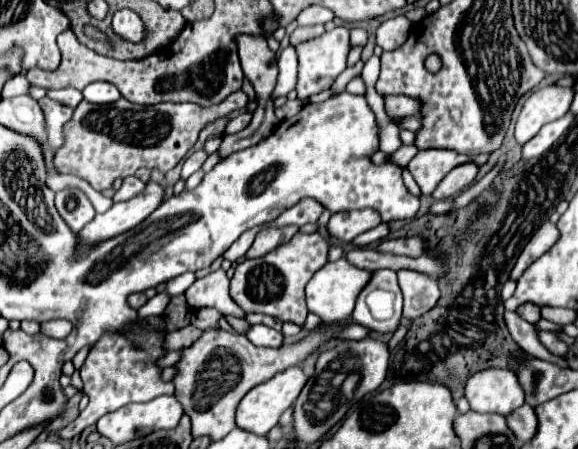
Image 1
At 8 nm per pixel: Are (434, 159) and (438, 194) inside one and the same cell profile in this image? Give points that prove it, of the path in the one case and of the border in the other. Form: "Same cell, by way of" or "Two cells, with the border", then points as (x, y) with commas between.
Two cells, with the border (429, 197), (436, 189), (436, 186), (442, 181), (442, 178), (445, 178), (452, 168), (471, 161), (479, 165)

